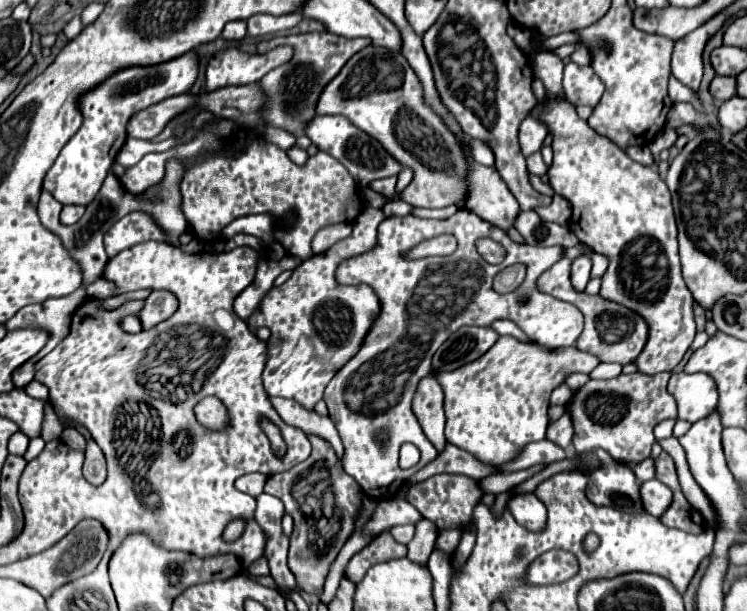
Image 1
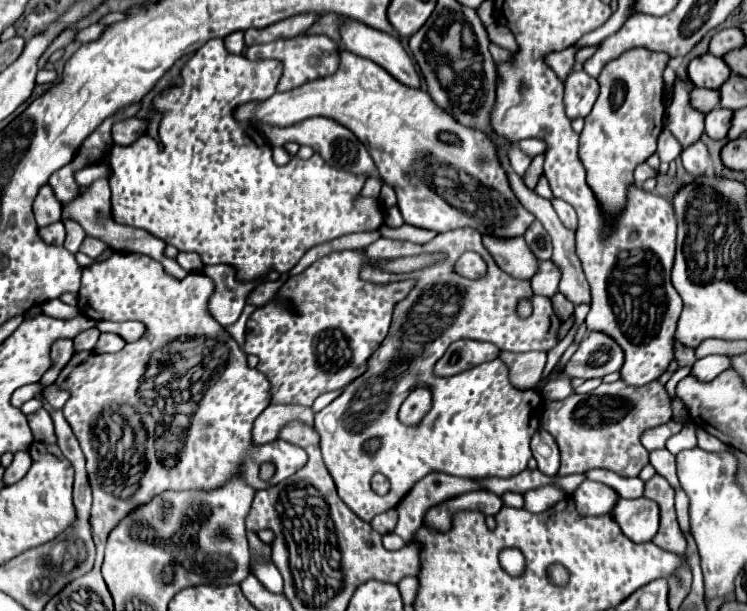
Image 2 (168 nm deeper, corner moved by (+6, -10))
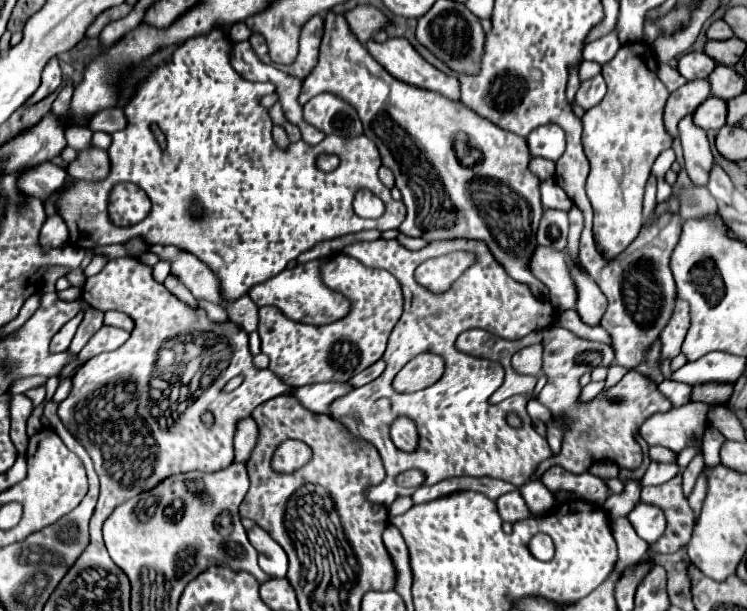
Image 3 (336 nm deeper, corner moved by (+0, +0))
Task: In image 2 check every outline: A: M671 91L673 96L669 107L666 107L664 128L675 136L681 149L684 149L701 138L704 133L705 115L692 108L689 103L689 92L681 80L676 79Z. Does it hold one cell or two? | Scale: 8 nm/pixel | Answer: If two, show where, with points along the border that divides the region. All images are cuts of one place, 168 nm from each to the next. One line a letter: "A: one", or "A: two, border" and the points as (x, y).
A: one

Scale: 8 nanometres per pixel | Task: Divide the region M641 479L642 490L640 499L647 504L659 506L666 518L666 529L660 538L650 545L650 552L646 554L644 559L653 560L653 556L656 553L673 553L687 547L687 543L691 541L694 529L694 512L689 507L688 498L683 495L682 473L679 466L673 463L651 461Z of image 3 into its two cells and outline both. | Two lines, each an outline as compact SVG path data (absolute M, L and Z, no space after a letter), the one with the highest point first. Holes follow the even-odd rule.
M651 461L647 471L642 476L642 487L665 483L681 472L678 465Z
M682 473L674 475L665 483L642 487L640 499L659 506L666 518L666 529L650 545L650 552L644 559L653 560L656 553L673 553L687 547L694 529L694 512L689 507L688 498L683 495Z

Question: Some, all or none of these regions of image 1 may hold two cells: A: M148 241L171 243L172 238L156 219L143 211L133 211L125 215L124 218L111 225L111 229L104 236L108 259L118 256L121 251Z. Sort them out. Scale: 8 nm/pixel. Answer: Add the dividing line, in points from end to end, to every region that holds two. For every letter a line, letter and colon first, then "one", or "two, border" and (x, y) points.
A: one

